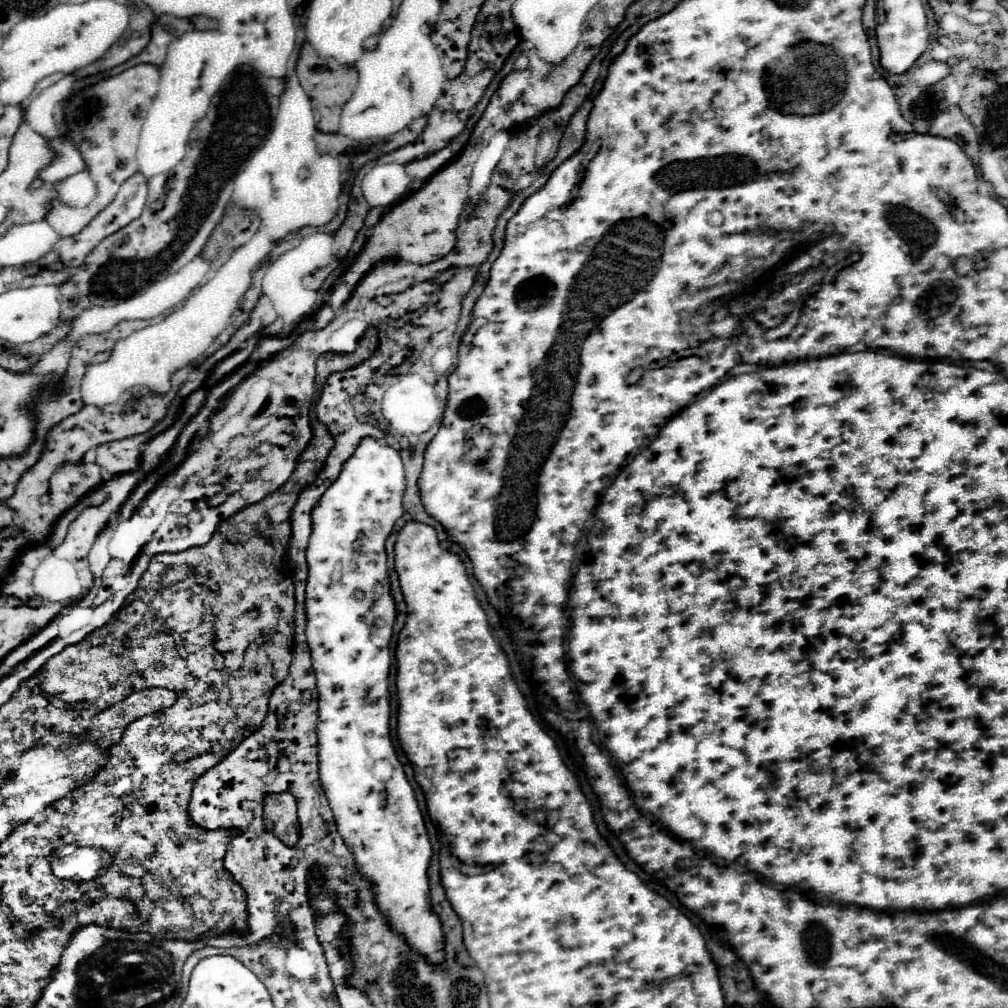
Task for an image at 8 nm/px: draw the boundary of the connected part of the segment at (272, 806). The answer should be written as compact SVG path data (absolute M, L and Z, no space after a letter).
M273 793L265 797L263 805L265 827L273 831L277 839L281 839L287 847L293 847L299 837L299 819L297 805L291 793Z

